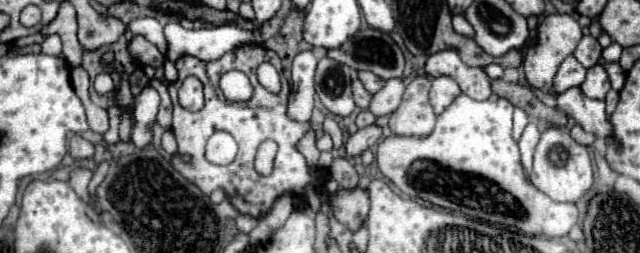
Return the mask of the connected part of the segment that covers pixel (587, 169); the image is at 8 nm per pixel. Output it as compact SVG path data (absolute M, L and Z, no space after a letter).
M547 128L541 134L533 158L533 186L555 202L577 202L593 184L593 166L589 148L577 144L563 128Z

